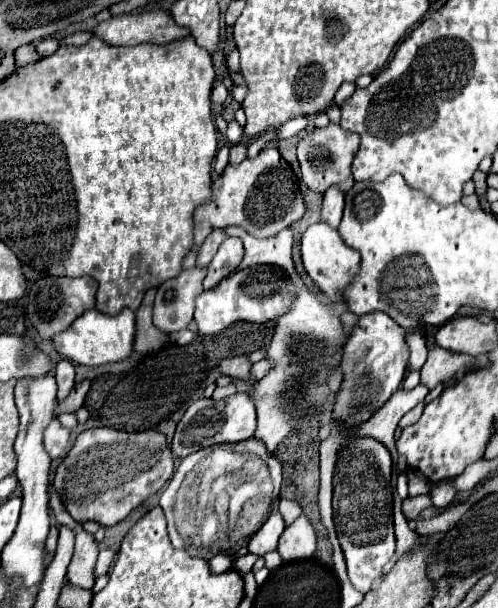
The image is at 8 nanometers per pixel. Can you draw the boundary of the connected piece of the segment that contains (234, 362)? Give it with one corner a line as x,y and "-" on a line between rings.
245,355
229,357
229,359
221,361
221,365
219,365
219,371
221,371
223,375
229,375
229,377
233,377
233,379
245,379
245,381
255,383
255,379
249,375
249,369
251,369
251,363
247,361

